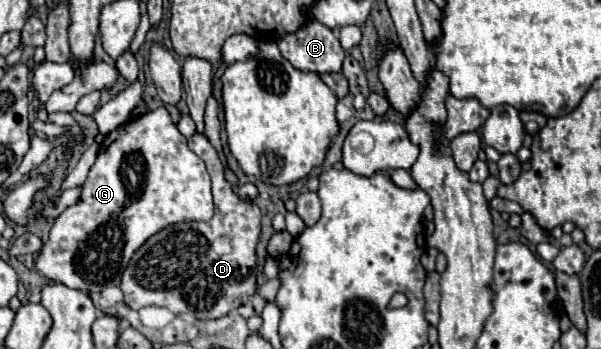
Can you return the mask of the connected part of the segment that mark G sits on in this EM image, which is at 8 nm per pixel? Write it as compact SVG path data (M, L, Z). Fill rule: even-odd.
M162 106L154 112L132 118L128 124L122 124L104 136L96 164L84 182L80 200L74 206L68 206L56 218L50 230L50 238L34 262L34 270L44 278L64 284L72 290L88 294L102 292L108 286L120 286L122 272L128 266L132 254L164 226L188 220L210 220L212 214L214 202L206 164L188 148L186 138L180 134L180 130L170 120L168 110Z

